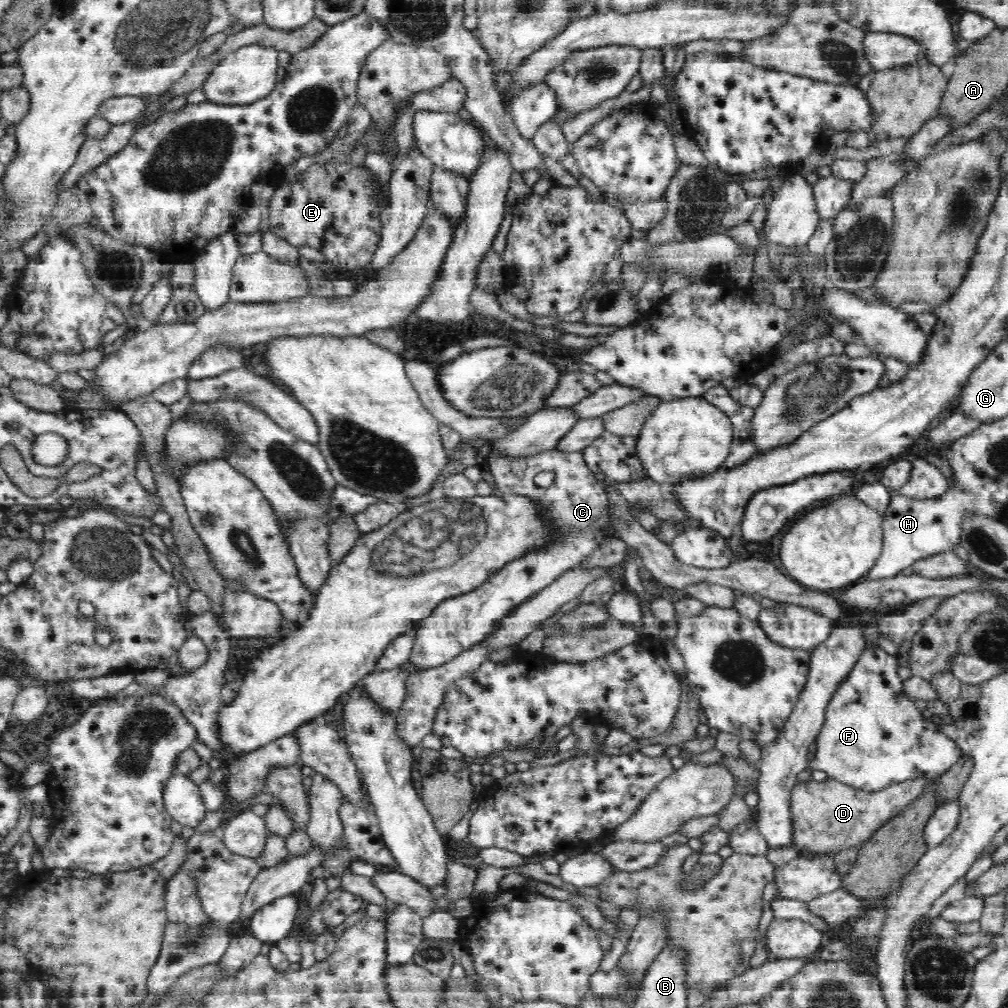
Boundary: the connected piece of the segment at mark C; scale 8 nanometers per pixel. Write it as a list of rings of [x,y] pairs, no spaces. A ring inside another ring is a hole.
[[[552,449],[520,460],[507,460],[505,456],[490,452],[485,474],[494,480],[496,494],[527,496],[541,504],[543,516],[552,522],[558,538],[546,548],[532,550],[498,571],[486,584],[444,600],[427,619],[416,627],[416,636],[410,655],[410,664],[418,669],[428,669],[450,662],[456,656],[474,647],[484,636],[490,635],[495,625],[512,613],[519,605],[552,584],[558,576],[580,565],[592,555],[607,537],[604,535],[607,493],[601,477],[594,474],[585,463],[581,452],[564,452]],[[546,470],[554,472],[553,483],[543,488],[534,483],[534,476]]]

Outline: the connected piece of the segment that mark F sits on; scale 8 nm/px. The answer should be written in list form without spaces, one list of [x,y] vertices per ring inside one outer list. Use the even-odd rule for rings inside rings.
[[[874,645],[874,648],[867,648],[862,652],[857,667],[847,682],[836,690],[834,698],[828,704],[825,723],[815,740],[817,748],[810,770],[824,770],[836,782],[872,793],[882,791],[891,784],[904,783],[908,780],[922,778],[937,780],[961,759],[963,752],[959,744],[932,721],[924,720],[914,701],[908,698],[896,668],[898,658],[886,654],[879,646]]]

